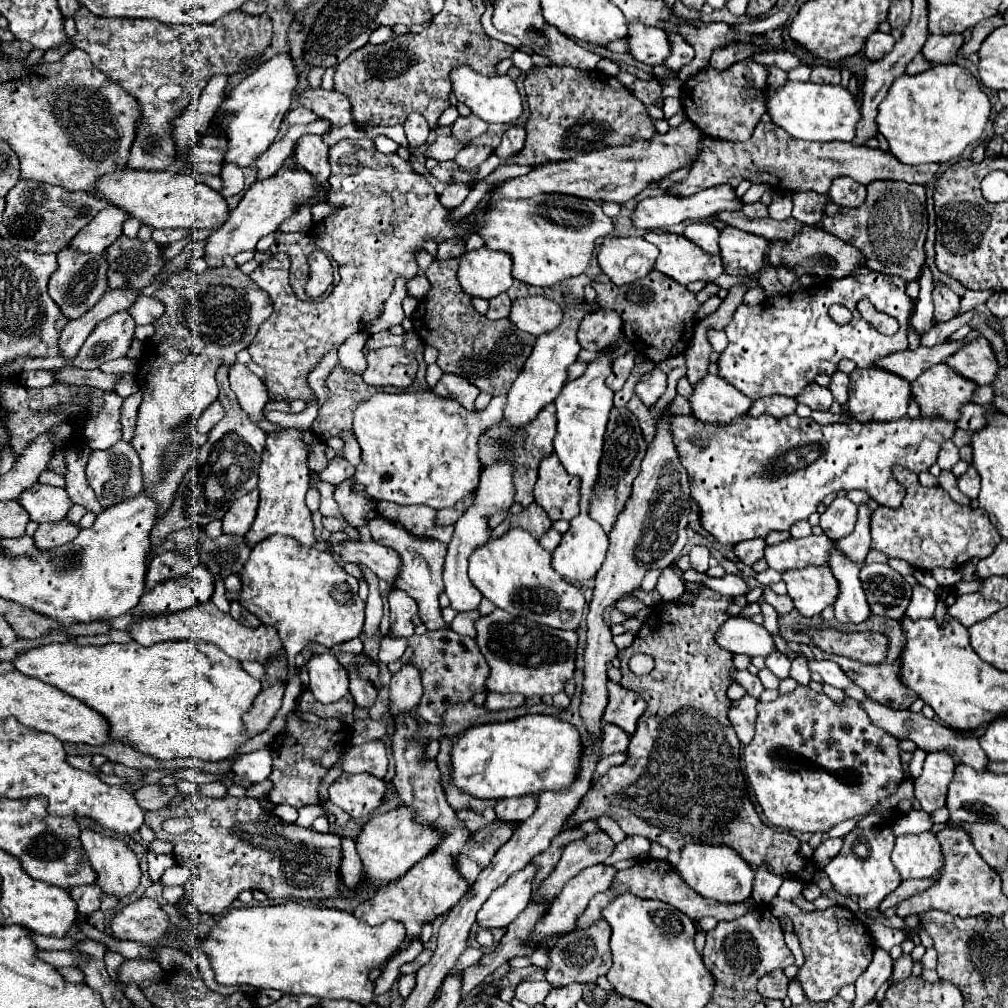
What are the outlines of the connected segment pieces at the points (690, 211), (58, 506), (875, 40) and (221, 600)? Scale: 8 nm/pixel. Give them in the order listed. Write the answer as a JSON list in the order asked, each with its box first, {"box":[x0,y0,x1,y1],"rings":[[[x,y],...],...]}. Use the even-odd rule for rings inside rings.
[{"box":[631,185,741,229],"rings":[[[719,185],[713,189],[703,189],[691,197],[673,197],[673,195],[659,195],[659,197],[647,197],[637,203],[635,211],[631,213],[631,221],[637,229],[665,229],[677,223],[683,223],[687,219],[691,221],[703,221],[717,211],[737,211],[741,209],[741,201],[735,197],[735,191],[729,185]]]},{"box":[17,485,73,523],"rings":[[[33,485],[27,489],[21,499],[17,499],[21,507],[27,509],[31,515],[31,521],[35,523],[55,523],[67,517],[73,501],[69,501],[69,495],[65,489],[49,487],[49,485]]]},{"box":[863,33,895,61],"rings":[[[871,33],[865,41],[865,47],[863,47],[863,53],[867,55],[869,61],[877,61],[881,59],[885,53],[889,53],[889,49],[893,49],[895,45],[895,39],[891,35],[885,35],[885,33]]]},{"box":[211,577,229,613],"rings":[[[215,577],[215,593],[213,593],[213,599],[211,599],[215,605],[217,605],[217,609],[221,609],[223,613],[225,611],[229,611],[229,601],[227,601],[227,597],[225,597],[225,587],[223,587],[223,579],[219,579],[219,577]]]}]

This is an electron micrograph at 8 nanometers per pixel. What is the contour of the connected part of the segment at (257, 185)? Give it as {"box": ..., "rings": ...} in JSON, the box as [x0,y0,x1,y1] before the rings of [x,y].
{"box":[207,167,321,257],"rings":[[[303,167],[279,169],[279,173],[273,175],[271,179],[255,181],[251,189],[247,189],[237,209],[231,211],[229,221],[225,221],[225,225],[221,225],[221,229],[211,233],[211,237],[207,239],[207,255],[223,257],[223,255],[235,255],[241,251],[255,249],[257,241],[263,235],[275,233],[281,221],[285,221],[295,213],[293,209],[297,209],[303,203],[311,203],[313,193],[321,193],[321,191],[315,189],[315,179]]]}

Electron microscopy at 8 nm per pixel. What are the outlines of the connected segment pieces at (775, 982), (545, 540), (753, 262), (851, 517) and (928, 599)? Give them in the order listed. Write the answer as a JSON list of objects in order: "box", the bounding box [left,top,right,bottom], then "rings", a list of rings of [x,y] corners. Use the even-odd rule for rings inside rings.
[{"box":[757,971,783,997],"rings":[[[773,971],[769,975],[765,975],[761,981],[757,981],[757,993],[763,997],[775,997],[779,995],[779,973],[783,971]]]},{"box":[539,527,561,551],"rings":[[[553,527],[549,529],[549,533],[545,533],[545,537],[539,539],[539,543],[541,543],[547,551],[553,551],[553,549],[559,545],[559,541],[561,541],[561,533],[557,533]]]},{"box":[719,227,767,277],"rings":[[[723,227],[719,237],[719,249],[725,273],[747,277],[761,267],[763,251],[767,249],[767,239],[733,227]]]},{"box":[819,497,857,541],"rings":[[[835,497],[835,501],[825,509],[825,513],[821,513],[819,525],[829,539],[839,541],[841,537],[849,535],[855,529],[855,521],[857,505],[847,497]]]},{"box":[907,585,937,619],"rings":[[[915,585],[913,593],[911,593],[911,601],[907,607],[907,615],[911,619],[921,619],[921,617],[933,617],[937,605],[937,597],[933,591],[929,591],[927,587]]]}]

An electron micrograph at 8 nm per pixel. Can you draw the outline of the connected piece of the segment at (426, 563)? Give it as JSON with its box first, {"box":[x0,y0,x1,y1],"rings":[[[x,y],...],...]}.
{"box":[367,515,449,629],"rings":[[[377,515],[373,521],[369,521],[367,527],[369,527],[375,543],[395,549],[401,557],[401,571],[395,579],[395,589],[403,589],[411,599],[415,599],[415,603],[419,607],[419,617],[427,629],[447,629],[449,625],[443,621],[441,607],[437,601],[439,593],[445,589],[441,573],[443,573],[443,561],[445,561],[447,545],[443,545],[441,541],[435,541],[435,539],[415,539],[403,527],[393,525],[391,521],[383,519],[381,515]]]}

